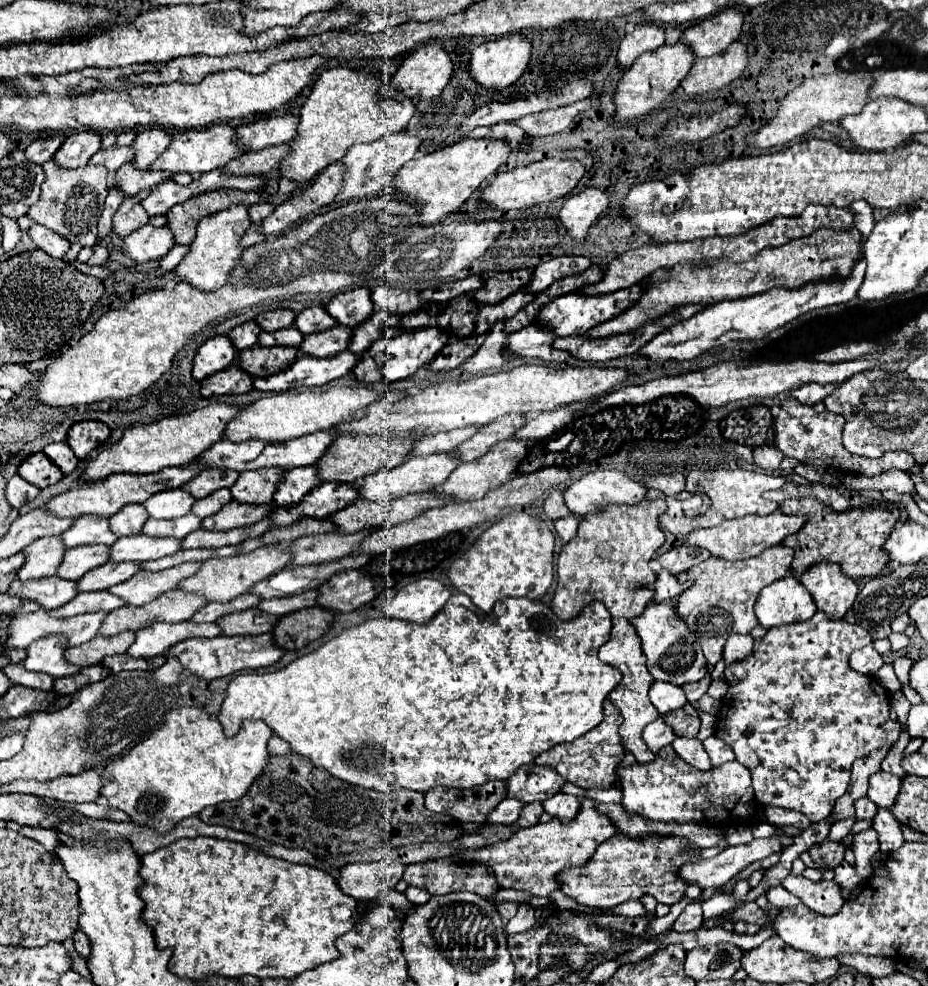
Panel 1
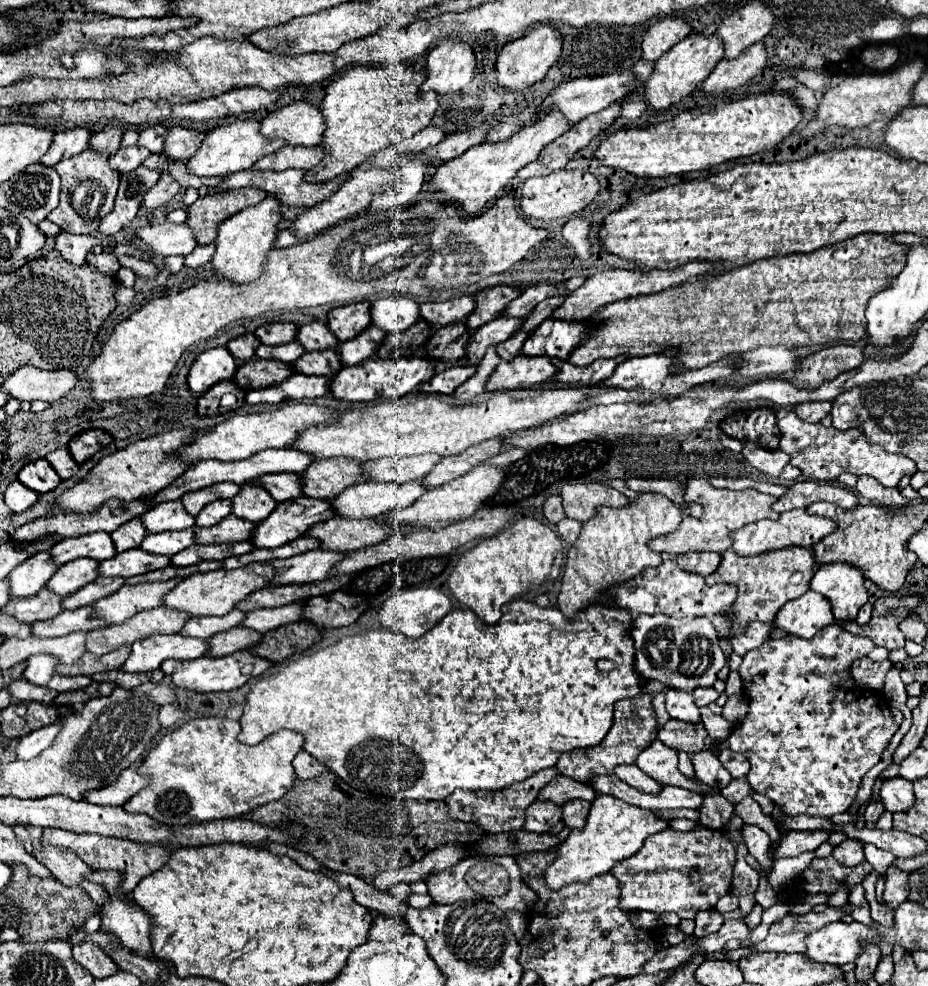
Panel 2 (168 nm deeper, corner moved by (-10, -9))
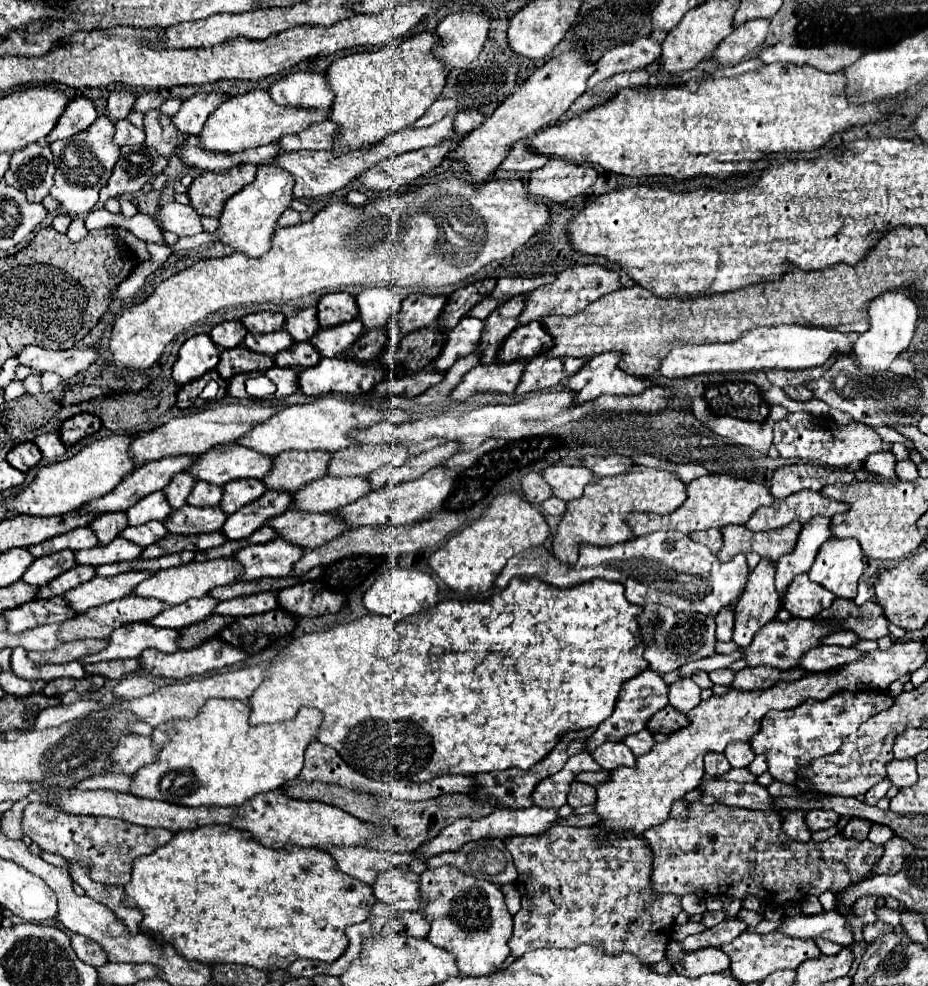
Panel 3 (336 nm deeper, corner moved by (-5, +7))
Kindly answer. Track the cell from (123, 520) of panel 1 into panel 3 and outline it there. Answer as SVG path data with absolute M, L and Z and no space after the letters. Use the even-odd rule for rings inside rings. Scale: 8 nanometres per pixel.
M125 512L99 514L95 520L91 520L89 528L95 532L99 544L105 546L105 544L113 542L121 530L127 528L127 516L125 516Z

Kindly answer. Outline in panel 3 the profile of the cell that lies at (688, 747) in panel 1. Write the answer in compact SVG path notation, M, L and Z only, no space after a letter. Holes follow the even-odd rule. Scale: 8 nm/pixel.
M707 754L705 756L705 774L707 778L719 778L731 770L731 764L727 762L725 754Z

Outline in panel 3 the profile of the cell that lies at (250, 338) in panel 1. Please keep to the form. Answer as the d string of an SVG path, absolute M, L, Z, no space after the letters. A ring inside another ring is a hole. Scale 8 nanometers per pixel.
M223 322L223 324L217 324L209 336L219 348L235 348L243 342L245 334L247 330L243 328L241 322Z

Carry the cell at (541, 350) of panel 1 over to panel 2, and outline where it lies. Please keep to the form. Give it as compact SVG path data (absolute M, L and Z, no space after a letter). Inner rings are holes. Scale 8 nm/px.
M516 356L514 360L502 360L494 374L490 376L486 390L516 390L516 388L532 388L534 382L542 382L554 378L558 368L552 364L548 356Z

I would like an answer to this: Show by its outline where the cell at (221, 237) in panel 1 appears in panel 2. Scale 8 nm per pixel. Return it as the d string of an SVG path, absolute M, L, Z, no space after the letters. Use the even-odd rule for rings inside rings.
M268 196L264 202L250 206L228 220L224 220L218 226L218 236L216 236L216 252L212 258L212 272L214 276L222 280L230 280L234 284L248 284L254 282L262 274L262 264L266 254L274 246L276 238L276 224L280 222L280 204L274 196Z

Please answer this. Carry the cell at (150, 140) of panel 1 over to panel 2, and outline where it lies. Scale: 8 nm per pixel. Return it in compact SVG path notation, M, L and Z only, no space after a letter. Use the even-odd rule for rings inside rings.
M172 126L168 128L166 140L164 140L164 150L160 152L166 160L182 162L194 156L194 152L202 144L202 132L182 128L182 126Z

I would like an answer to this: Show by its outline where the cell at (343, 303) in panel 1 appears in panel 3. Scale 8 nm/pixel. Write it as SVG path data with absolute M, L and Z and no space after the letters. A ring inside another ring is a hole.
M347 292L325 294L317 304L317 320L321 328L339 326L353 318L357 318L357 304L355 298Z

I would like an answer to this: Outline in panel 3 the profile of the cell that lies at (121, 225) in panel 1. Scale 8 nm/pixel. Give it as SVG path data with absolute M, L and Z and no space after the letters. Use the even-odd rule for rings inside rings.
M157 108L145 114L143 128L147 134L145 146L155 148L163 156L169 156L179 144L179 130L171 124L171 116L161 114Z

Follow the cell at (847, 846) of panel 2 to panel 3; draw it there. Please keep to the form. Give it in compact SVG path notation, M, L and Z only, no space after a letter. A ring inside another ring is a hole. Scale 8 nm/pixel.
M851 818L847 822L847 826L843 828L843 836L855 838L855 840L865 840L867 834L869 834L869 828L871 828L869 820L865 820L865 818Z

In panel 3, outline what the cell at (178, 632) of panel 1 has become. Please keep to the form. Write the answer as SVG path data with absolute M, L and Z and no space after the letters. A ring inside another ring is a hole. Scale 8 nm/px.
M145 622L123 624L115 632L111 632L107 648L97 654L83 656L83 664L103 662L103 660L125 660L139 658L143 650L155 648L161 652L177 652L179 632L171 628L155 628Z

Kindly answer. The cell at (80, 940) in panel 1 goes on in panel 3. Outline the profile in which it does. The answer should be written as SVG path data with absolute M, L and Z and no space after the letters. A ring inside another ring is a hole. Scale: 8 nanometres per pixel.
M71 934L71 946L73 946L75 954L79 956L79 960L83 960L85 964L89 964L93 968L99 968L107 962L107 954L103 952L103 948L99 948L99 944L95 944L87 936Z

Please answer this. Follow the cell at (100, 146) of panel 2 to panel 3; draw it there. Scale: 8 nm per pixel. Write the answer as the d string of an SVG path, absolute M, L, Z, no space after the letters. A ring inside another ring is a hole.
M115 90L115 92L111 92L109 102L107 102L107 116L113 122L121 120L121 118L127 118L127 114L131 112L131 108L135 104L135 98L137 98L137 94L133 94L129 90Z

